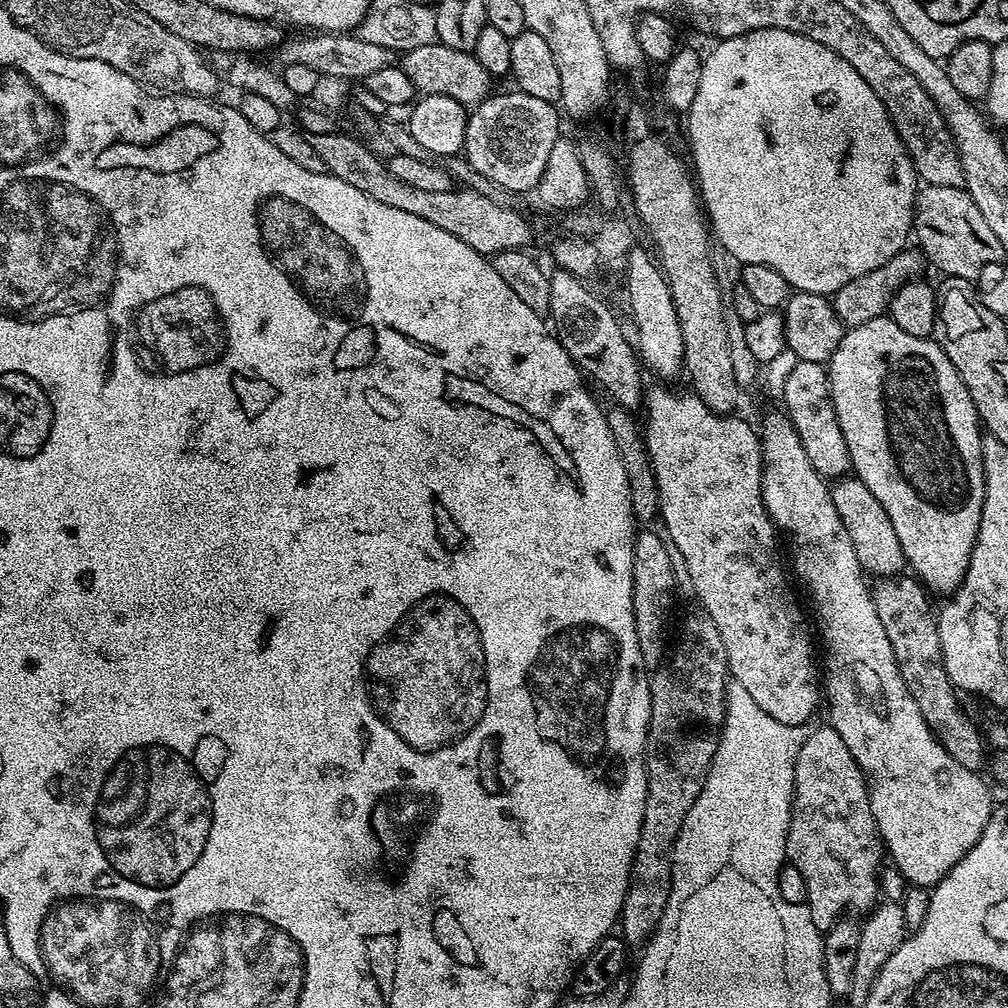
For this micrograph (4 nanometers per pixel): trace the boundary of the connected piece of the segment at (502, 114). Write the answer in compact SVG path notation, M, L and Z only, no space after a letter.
M519 90L504 92L501 96L489 95L487 100L475 105L468 112L468 125L462 156L478 175L488 180L489 185L505 188L508 192L528 192L539 189L540 179L546 170L546 162L550 158L550 150L554 150L554 142L562 139L560 132L560 116L557 105L542 102L542 98L530 98L530 94Z

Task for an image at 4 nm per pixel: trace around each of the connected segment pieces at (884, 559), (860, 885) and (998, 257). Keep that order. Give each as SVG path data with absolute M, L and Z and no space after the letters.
M854 474L841 476L831 485L834 510L838 510L838 518L842 518L842 526L846 526L846 534L850 534L850 542L854 542L854 554L858 554L858 562L865 573L872 578L891 578L905 571L906 561L902 542L898 542L898 533L890 523L886 510L882 510L882 502L870 494L866 482L862 482Z
M831 726L809 731L796 759L792 821L788 827L784 854L787 863L794 865L798 874L806 878L810 918L814 918L814 926L818 926L820 933L827 932L845 914L867 914L876 907L876 895L880 892L880 852L882 856L882 841L870 806L864 773L850 750L846 750L846 742L842 742L842 738Z
M924 184L916 193L916 211L912 213L914 240L917 240L919 251L929 265L940 271L944 276L966 276L974 278L982 274L982 266L1005 263L1006 254L1002 250L1002 242L994 235L994 229L986 223L986 218L974 206L974 198L963 187L934 186Z

